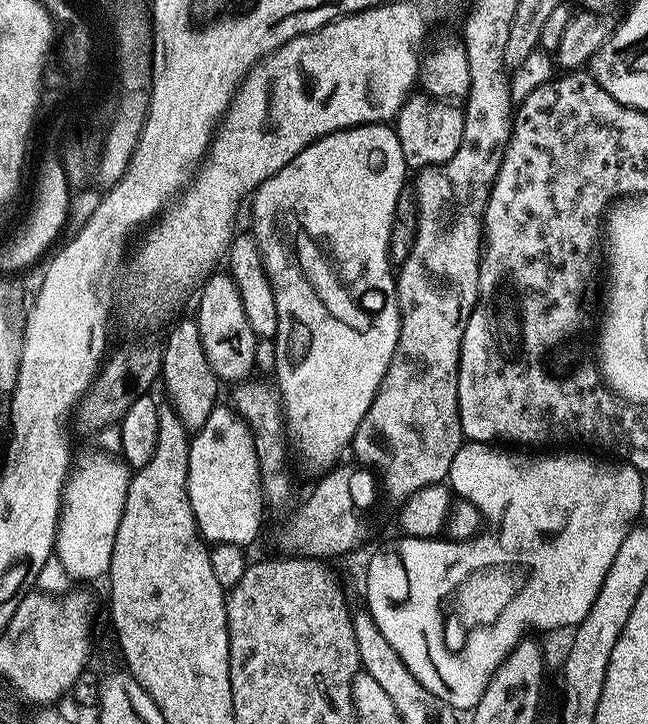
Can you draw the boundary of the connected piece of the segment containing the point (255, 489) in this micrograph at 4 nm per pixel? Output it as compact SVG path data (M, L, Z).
M217 406L206 418L206 422L191 437L190 470L188 471L188 497L196 527L209 545L239 544L249 546L260 532L260 518L264 506L264 488L260 485L262 471L255 439L248 424L228 406Z

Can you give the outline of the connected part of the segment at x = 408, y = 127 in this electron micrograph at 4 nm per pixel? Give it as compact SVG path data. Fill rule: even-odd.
M413 94L409 96L394 121L396 137L402 146L402 158L409 169L437 168L454 158L454 150L462 142L464 113L459 107L435 96ZM420 95L420 96L419 96Z

